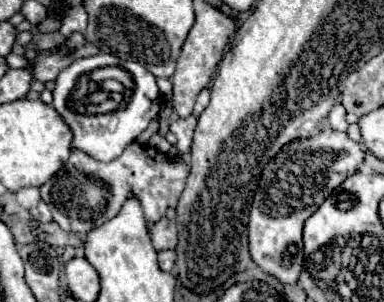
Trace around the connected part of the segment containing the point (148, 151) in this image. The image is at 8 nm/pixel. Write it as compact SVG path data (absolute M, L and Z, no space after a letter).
M135 141L109 163L95 161L83 151L73 149L67 163L45 185L41 185L39 191L53 213L53 221L59 223L61 229L85 235L91 227L103 225L115 217L129 191L133 191L141 201L147 225L151 227L165 215L167 207L177 207L187 175L189 167L181 159L171 159L155 147Z

